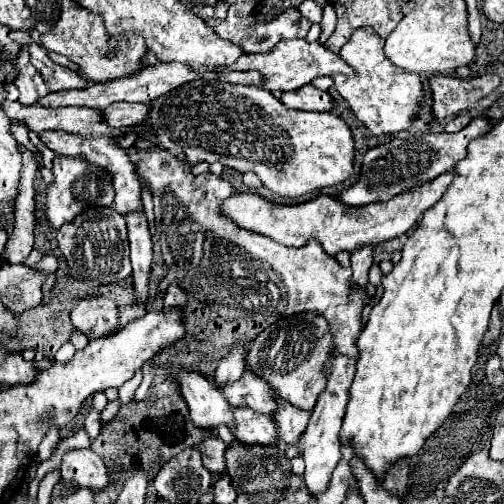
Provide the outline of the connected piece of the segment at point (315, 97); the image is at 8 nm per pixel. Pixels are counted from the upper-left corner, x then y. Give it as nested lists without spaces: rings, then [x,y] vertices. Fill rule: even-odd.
[[[305,85],[301,89],[295,89],[293,93],[285,91],[281,93],[281,101],[291,109],[301,111],[331,111],[333,107],[333,97],[313,85]]]

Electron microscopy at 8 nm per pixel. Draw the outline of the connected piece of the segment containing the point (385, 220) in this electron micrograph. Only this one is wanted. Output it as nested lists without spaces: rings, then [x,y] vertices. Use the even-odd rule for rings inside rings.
[[[447,171],[425,185],[395,195],[387,203],[369,203],[363,207],[349,207],[331,195],[319,195],[299,205],[277,205],[257,193],[239,193],[237,197],[225,201],[223,211],[237,225],[267,235],[283,245],[297,247],[303,245],[309,237],[315,237],[327,255],[337,255],[339,251],[353,253],[365,245],[383,243],[407,233],[423,217],[423,213],[443,197],[455,175],[455,171]]]

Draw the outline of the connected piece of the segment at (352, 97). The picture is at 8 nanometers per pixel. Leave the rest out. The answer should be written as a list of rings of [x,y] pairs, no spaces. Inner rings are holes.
[[[357,29],[339,53],[347,65],[351,65],[357,77],[333,75],[337,93],[349,103],[357,119],[373,135],[397,135],[407,131],[419,117],[423,105],[423,83],[415,73],[397,69],[383,53],[383,39],[375,37],[371,29]]]

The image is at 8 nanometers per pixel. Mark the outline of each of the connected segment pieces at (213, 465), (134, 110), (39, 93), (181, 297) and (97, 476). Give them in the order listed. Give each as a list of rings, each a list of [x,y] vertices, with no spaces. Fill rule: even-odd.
[[[207,437],[201,445],[199,445],[203,457],[205,457],[205,467],[209,467],[209,471],[213,469],[225,469],[225,451],[227,445],[219,439],[219,437]]]
[[[117,103],[117,105],[109,105],[109,109],[103,109],[109,125],[113,127],[139,125],[149,119],[149,111],[151,111],[149,105],[143,103]]]
[[[21,53],[21,57],[17,59],[17,67],[19,73],[15,77],[15,85],[19,89],[19,103],[21,105],[35,105],[41,97],[45,97],[49,93],[41,73],[29,63],[29,53]]]
[[[169,285],[163,301],[165,301],[165,307],[167,307],[167,309],[181,307],[181,305],[185,305],[185,293],[183,293],[177,285]]]
[[[91,449],[69,451],[61,463],[63,481],[73,481],[79,487],[87,487],[93,493],[99,493],[107,487],[109,475],[103,459]]]

